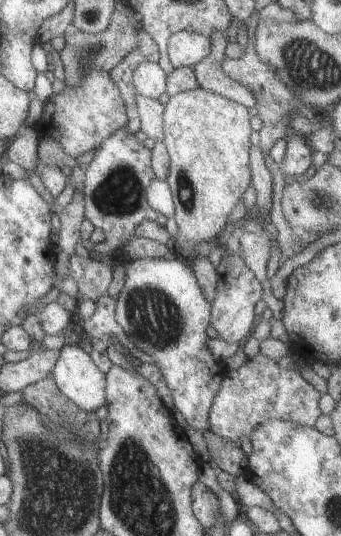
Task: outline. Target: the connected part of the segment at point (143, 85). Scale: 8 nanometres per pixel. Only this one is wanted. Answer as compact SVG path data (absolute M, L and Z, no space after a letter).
M143 62L133 72L133 83L138 95L158 101L166 92L167 75L158 63Z

